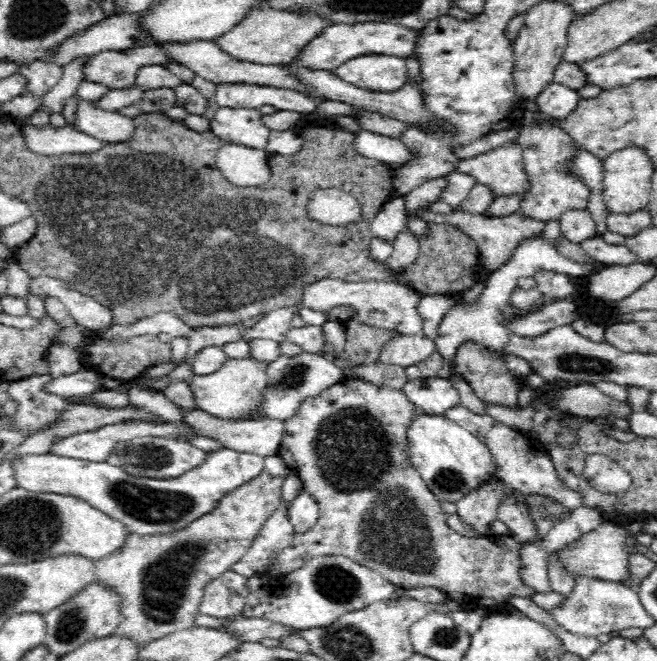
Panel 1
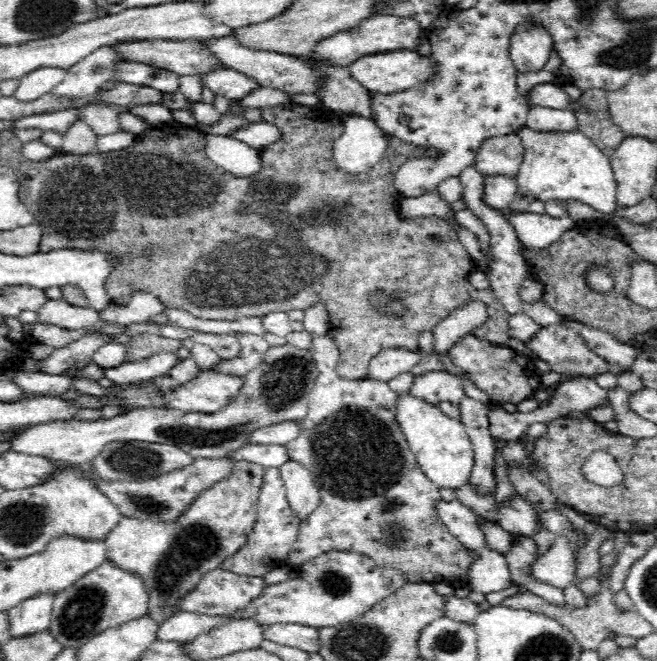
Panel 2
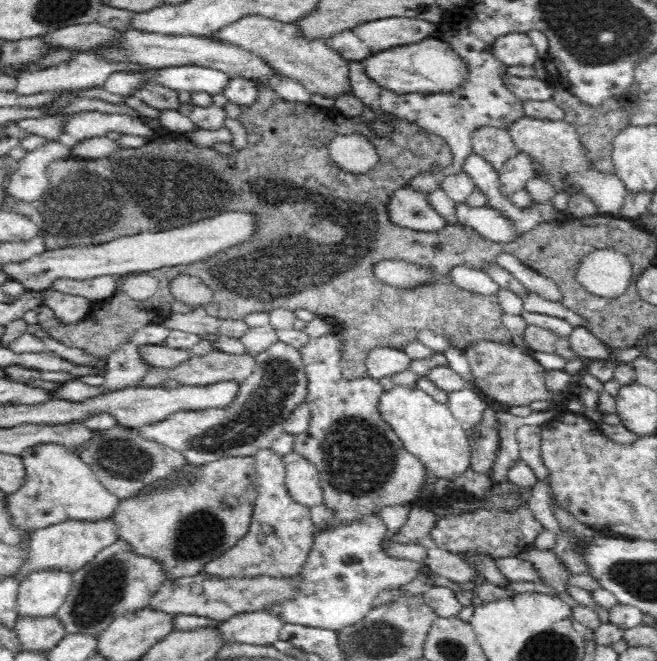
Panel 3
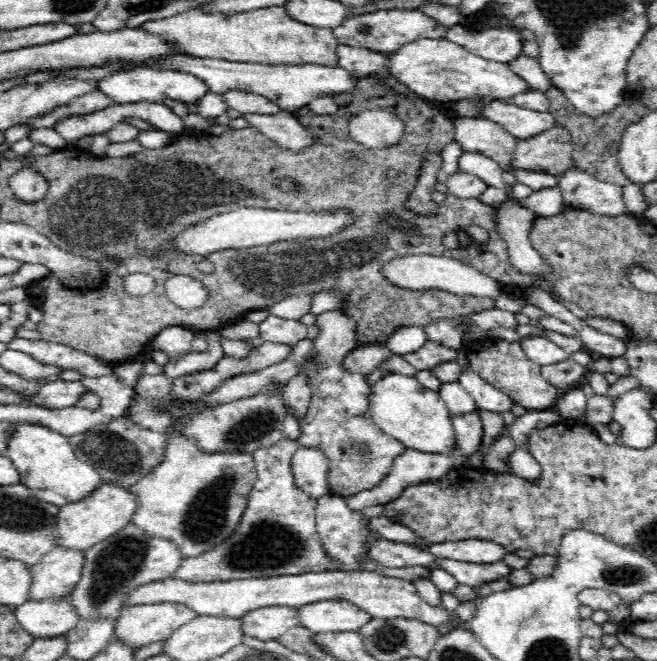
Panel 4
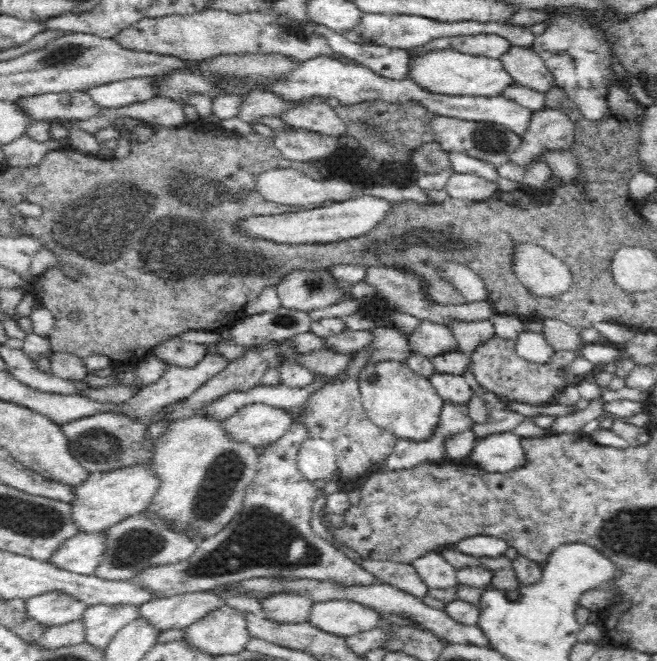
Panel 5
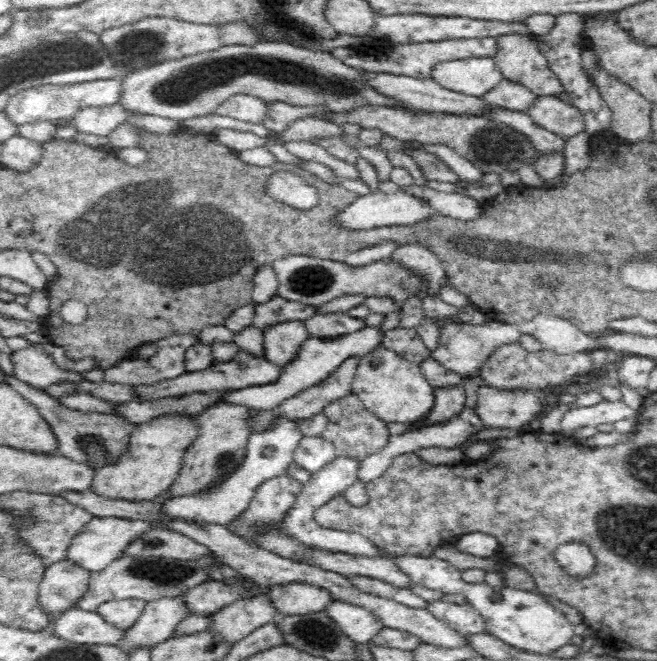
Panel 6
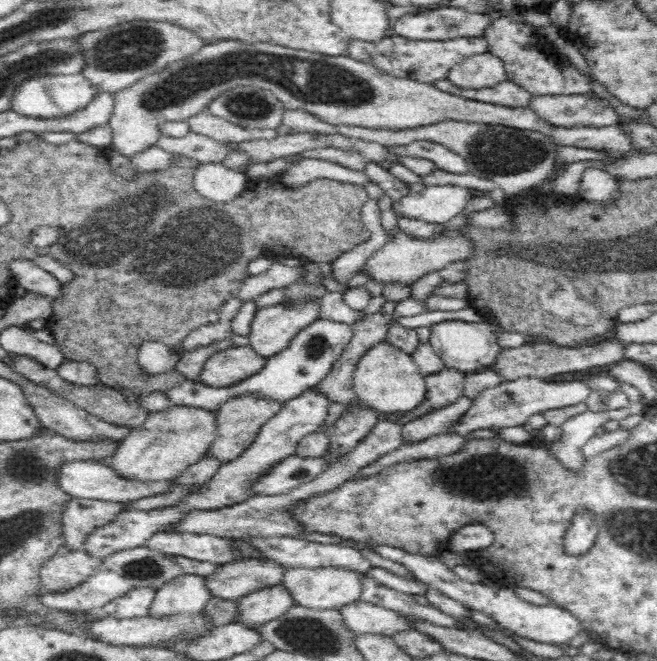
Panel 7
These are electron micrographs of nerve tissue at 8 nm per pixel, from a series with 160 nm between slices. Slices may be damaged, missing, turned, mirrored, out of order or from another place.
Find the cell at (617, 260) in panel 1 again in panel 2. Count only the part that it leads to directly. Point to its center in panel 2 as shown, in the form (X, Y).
(646, 289)

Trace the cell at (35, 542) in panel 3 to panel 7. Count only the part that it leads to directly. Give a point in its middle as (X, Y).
(171, 440)

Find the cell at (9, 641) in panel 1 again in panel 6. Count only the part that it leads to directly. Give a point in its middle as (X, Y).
(103, 540)

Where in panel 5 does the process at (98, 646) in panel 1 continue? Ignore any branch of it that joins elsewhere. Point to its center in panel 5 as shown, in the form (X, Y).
(177, 613)

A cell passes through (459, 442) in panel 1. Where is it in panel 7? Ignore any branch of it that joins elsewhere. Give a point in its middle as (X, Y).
(387, 379)

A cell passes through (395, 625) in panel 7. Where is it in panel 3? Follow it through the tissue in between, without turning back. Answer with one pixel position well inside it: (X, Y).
(347, 569)

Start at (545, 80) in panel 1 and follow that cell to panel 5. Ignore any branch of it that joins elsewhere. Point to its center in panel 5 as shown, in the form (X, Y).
(491, 46)

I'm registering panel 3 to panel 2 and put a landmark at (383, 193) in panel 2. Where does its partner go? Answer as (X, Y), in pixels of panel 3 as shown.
(383, 193)

